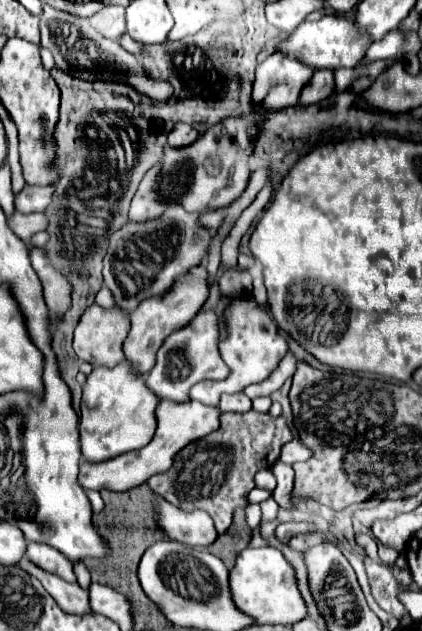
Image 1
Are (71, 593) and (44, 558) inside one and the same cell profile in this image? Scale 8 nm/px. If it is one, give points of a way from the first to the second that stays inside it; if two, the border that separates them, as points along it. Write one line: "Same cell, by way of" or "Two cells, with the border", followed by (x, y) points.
Two cells, with the border (24, 557), (27, 557), (35, 566), (42, 568), (45, 572), (57, 575), (67, 582), (77, 583)

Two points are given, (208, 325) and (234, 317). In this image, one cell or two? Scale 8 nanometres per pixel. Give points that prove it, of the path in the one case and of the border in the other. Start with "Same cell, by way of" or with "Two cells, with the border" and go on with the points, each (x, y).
Two cells, with the border (222, 316), (222, 330)

